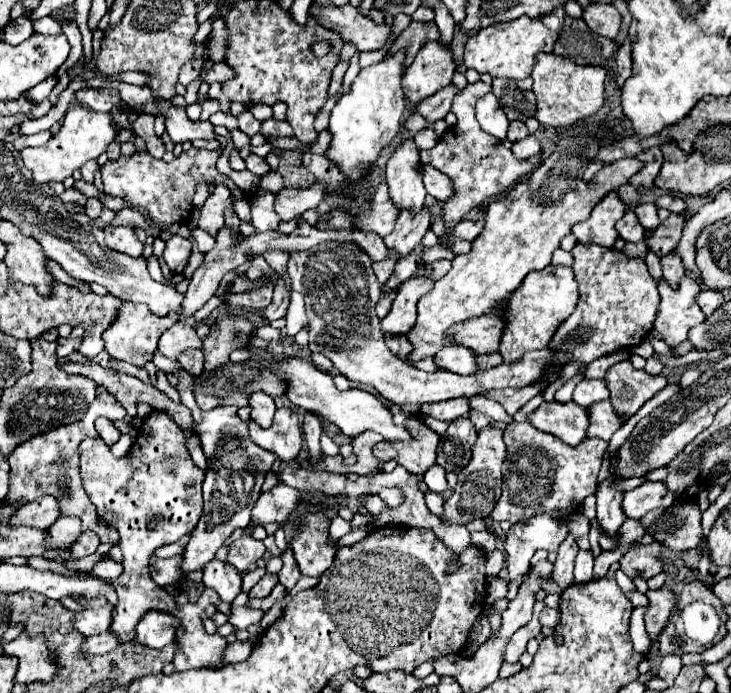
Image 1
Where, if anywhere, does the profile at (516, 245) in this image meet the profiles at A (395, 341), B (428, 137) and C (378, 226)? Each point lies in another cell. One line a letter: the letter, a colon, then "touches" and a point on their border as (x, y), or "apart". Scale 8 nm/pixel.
A: touches (410, 345)
B: apart
C: apart

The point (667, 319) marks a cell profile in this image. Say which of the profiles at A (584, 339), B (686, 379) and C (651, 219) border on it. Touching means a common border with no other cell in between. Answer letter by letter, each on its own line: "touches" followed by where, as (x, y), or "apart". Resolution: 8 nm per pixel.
A: touches (658, 304)
B: apart
C: apart

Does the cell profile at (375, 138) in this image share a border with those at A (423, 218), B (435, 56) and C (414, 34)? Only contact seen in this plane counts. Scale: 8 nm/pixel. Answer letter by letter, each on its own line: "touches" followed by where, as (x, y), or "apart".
A: apart
B: touches (402, 87)
C: touches (403, 57)

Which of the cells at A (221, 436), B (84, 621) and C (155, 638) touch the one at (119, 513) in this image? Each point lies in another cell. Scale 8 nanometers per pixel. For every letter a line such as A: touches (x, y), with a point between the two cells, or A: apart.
A: touches (203, 503)
B: touches (112, 618)
C: touches (145, 614)

